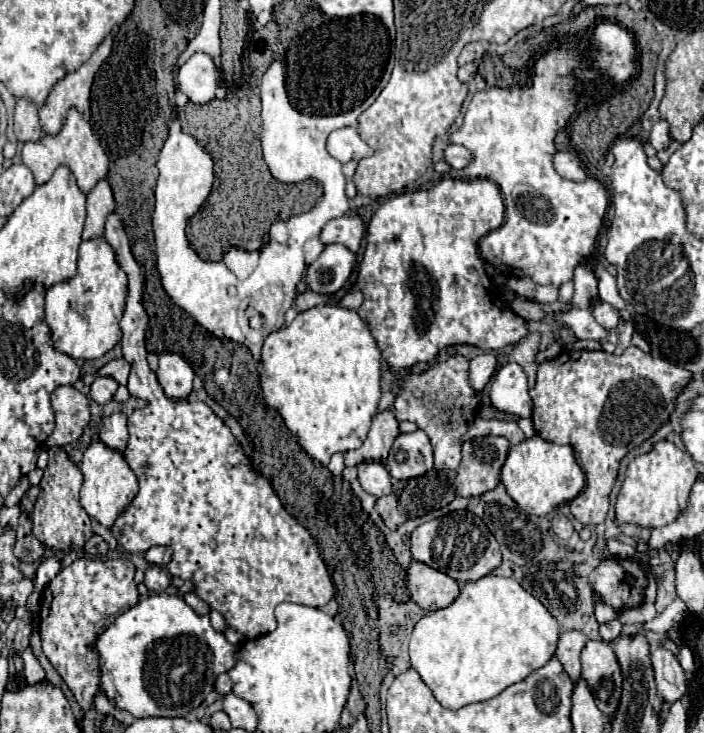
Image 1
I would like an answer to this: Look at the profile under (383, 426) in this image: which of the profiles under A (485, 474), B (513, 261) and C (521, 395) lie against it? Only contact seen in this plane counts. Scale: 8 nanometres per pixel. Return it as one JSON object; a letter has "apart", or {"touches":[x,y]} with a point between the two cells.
{"A":"apart","B":"apart","C":"apart"}

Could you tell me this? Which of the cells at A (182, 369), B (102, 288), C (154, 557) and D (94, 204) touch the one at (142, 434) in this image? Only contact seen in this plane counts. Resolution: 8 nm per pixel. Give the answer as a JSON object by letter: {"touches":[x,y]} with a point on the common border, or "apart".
{"A":{"touches":[165,393]},"B":{"touches":[127,284]},"C":{"touches":[162,545]},"D":{"touches":[105,223]}}

